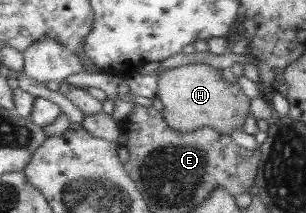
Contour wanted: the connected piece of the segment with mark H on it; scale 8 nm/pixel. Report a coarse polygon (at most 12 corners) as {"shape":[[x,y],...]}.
{"shape":[[204,63],[162,71],[155,96],[177,132],[241,129],[250,99]]}

